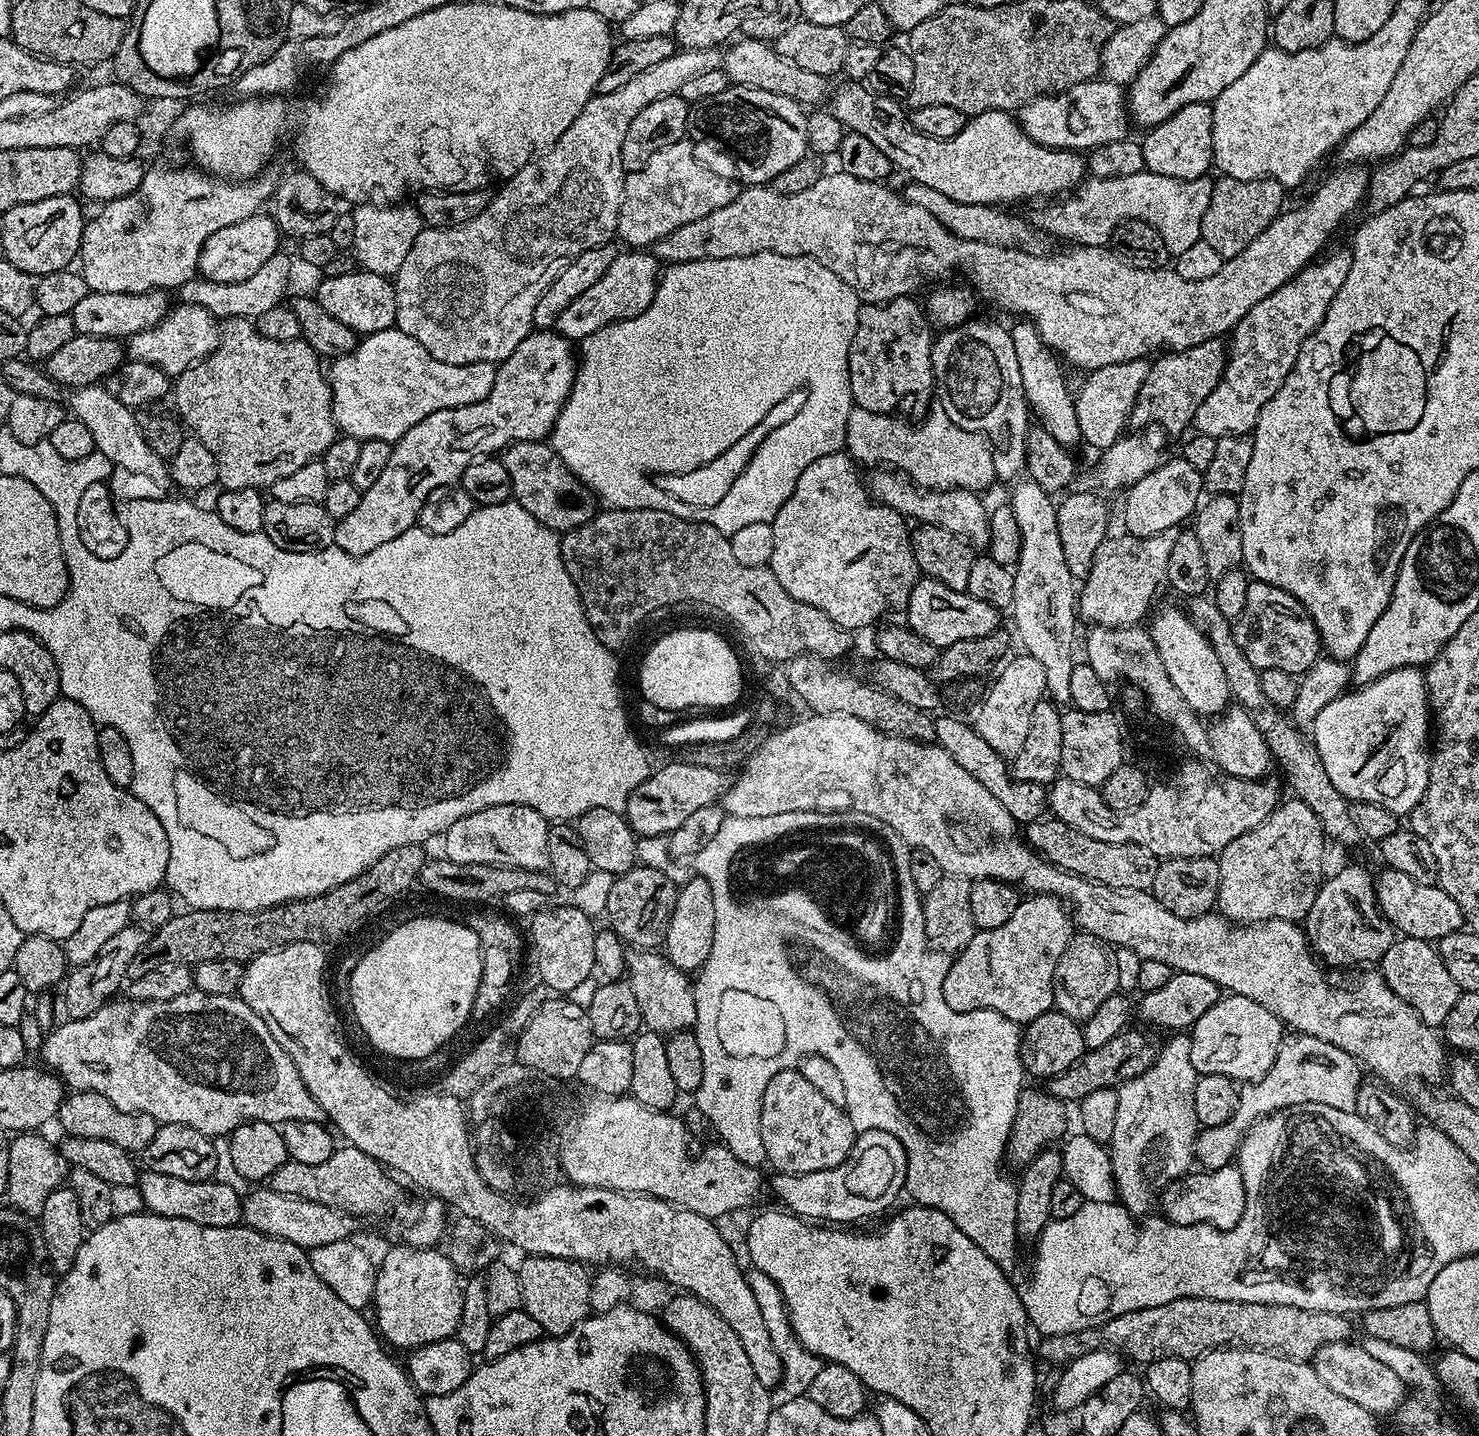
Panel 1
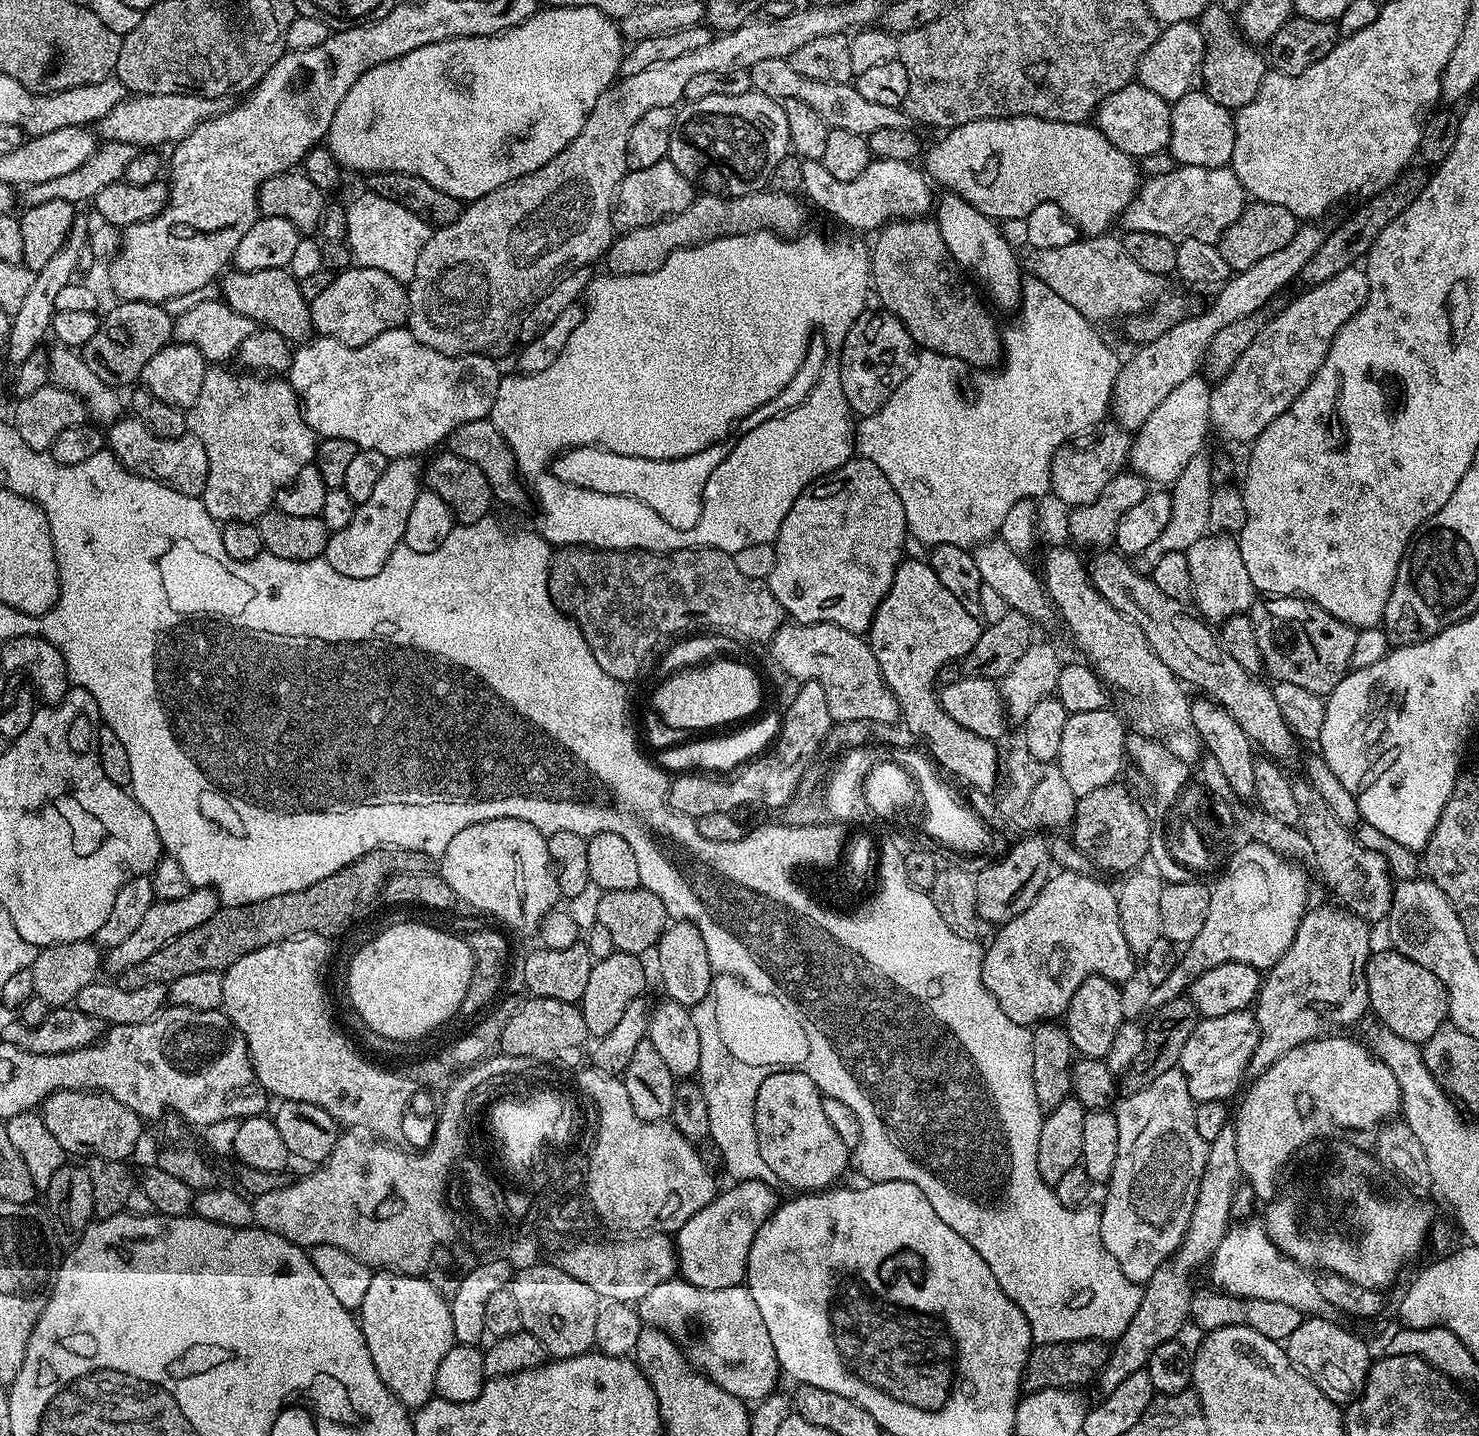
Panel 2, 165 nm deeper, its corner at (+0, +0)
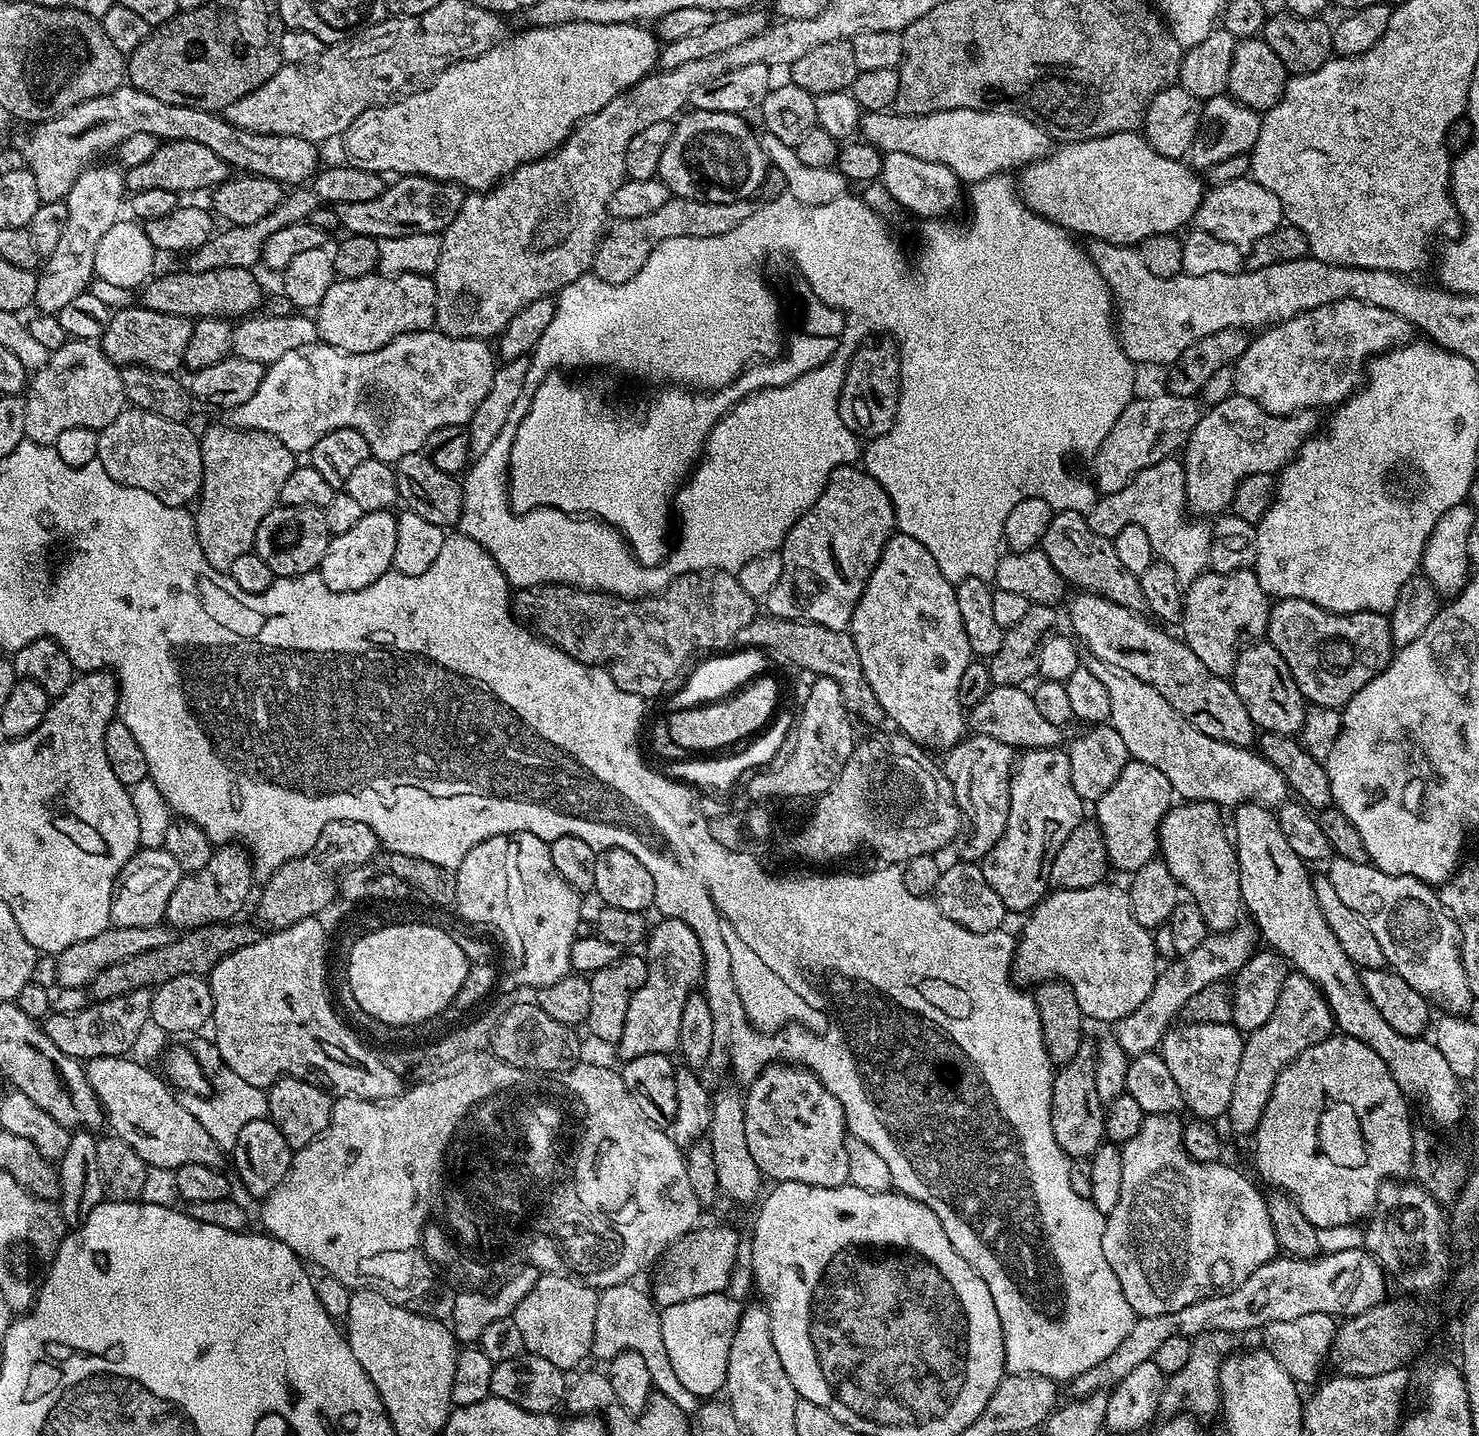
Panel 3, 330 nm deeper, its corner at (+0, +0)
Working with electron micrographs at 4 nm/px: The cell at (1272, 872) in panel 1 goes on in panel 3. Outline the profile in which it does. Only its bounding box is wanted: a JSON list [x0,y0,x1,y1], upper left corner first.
[1114,926,1254,1058]

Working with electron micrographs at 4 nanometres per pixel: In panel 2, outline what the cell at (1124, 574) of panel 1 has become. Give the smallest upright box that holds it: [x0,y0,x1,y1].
[1134,454,1214,573]

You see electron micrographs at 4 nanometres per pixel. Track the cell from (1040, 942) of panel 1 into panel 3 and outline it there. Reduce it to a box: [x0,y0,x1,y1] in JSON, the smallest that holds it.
[1012,882,1158,1022]

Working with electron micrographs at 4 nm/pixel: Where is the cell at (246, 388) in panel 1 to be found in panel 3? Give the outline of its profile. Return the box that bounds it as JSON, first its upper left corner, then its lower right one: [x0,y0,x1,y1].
[194,426,298,572]

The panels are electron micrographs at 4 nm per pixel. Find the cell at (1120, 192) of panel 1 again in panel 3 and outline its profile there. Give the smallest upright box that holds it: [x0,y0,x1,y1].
[1194,178,1284,254]

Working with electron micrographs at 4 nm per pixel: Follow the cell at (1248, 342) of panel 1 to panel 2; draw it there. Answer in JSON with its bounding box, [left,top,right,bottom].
[1209,266,1368,440]

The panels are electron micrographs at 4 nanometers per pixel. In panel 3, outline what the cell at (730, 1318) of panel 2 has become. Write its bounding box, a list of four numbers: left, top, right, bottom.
[591,1283,698,1414]

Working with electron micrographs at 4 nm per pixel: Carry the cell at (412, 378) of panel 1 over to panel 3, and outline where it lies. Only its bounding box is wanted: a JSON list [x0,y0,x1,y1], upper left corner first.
[231,330,498,466]

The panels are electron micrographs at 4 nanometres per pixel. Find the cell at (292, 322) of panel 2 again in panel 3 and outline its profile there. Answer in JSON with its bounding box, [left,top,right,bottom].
[143,268,262,318]

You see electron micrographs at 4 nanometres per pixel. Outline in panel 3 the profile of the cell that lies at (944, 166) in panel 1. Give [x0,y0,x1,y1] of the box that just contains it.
[1018,131,1206,246]

